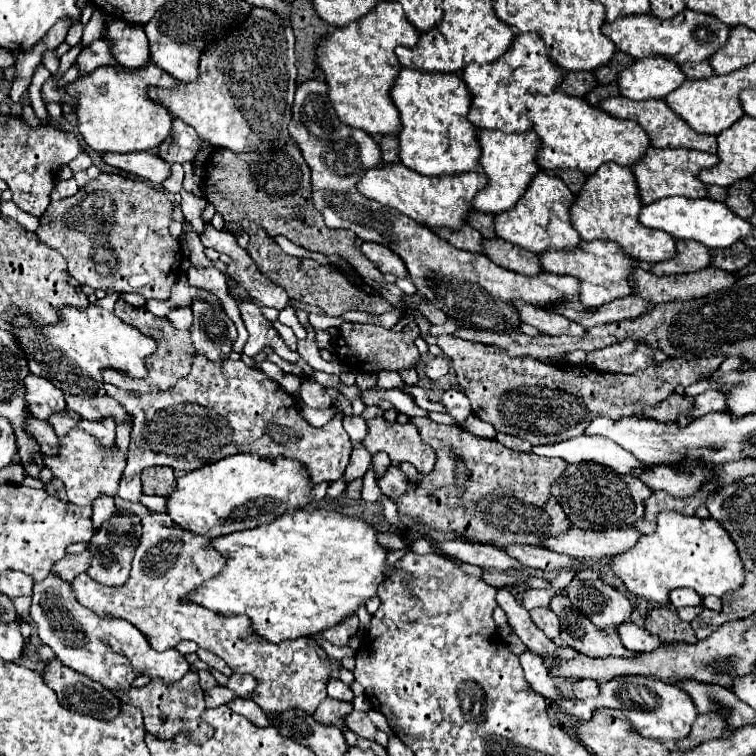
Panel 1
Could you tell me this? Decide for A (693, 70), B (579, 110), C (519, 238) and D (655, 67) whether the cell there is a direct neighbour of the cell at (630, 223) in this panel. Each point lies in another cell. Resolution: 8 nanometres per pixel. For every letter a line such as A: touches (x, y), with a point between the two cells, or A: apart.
A: apart
B: touches (609, 162)
C: touches (569, 219)
D: apart

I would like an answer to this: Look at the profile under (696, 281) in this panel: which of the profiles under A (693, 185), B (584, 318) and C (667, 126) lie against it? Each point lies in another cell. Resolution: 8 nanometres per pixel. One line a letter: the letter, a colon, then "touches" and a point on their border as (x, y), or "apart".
A: apart
B: touches (644, 298)
C: apart

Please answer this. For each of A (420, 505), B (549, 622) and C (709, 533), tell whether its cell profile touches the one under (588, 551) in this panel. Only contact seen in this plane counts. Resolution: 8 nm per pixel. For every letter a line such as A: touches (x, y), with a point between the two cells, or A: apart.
A: touches (554, 535)
B: apart
C: touches (626, 549)

